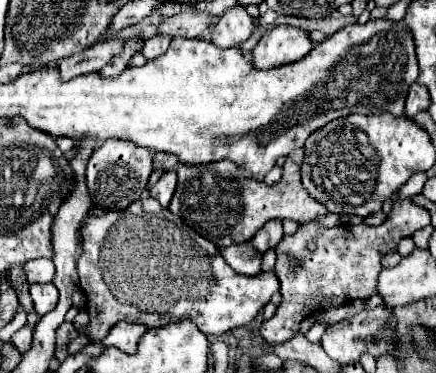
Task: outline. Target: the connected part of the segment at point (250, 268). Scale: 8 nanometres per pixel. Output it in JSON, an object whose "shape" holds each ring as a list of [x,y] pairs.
{"shape":[[[237,243],[229,247],[219,249],[223,259],[227,261],[229,267],[233,267],[239,275],[257,275],[261,273],[261,255],[253,249],[253,245],[247,243]]]}

